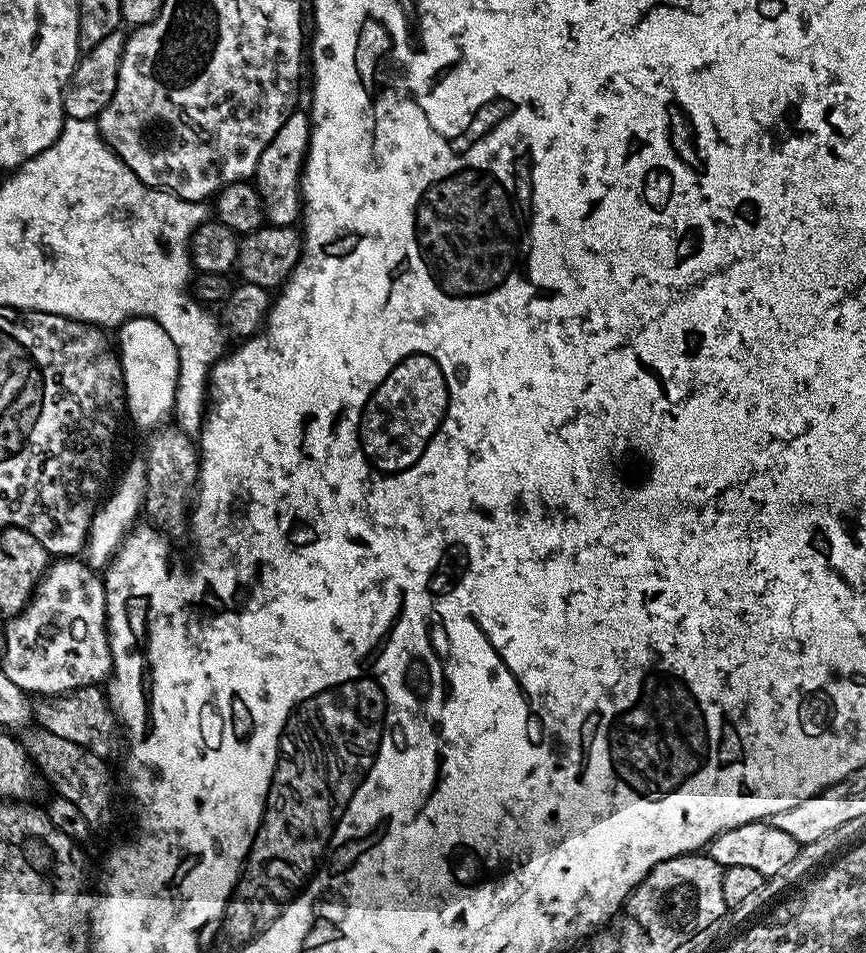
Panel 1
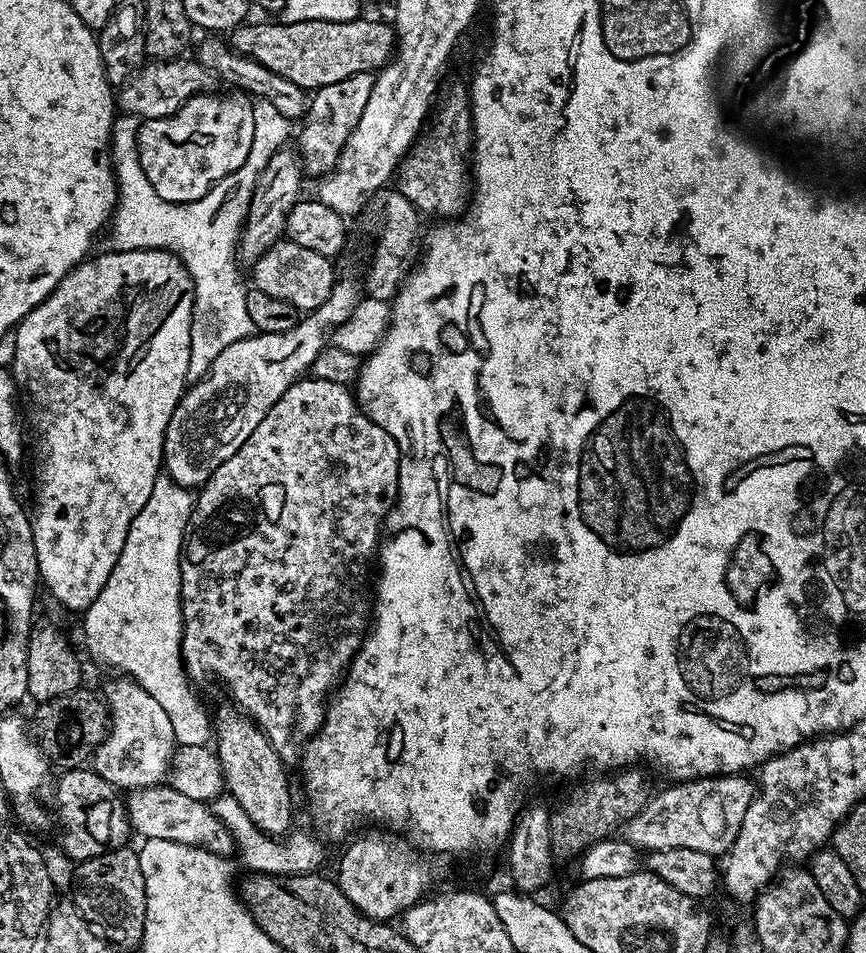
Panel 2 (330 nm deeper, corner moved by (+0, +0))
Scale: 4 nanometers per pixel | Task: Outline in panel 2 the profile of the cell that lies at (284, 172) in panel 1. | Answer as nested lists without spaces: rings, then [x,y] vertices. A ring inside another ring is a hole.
[[[363,72],[350,78],[342,78],[342,82],[322,86],[311,93],[308,111],[304,113],[299,125],[301,128],[298,155],[307,175],[309,172],[310,175],[316,176],[315,178],[323,178],[335,168],[344,149],[344,143],[350,138],[354,126],[358,126],[362,110],[366,110],[366,102],[370,98],[370,90],[374,90],[375,81],[373,73]]]

